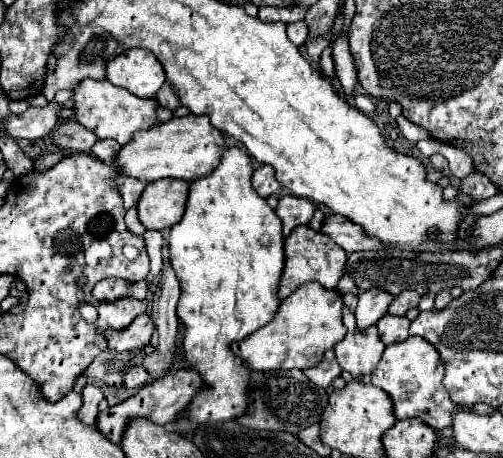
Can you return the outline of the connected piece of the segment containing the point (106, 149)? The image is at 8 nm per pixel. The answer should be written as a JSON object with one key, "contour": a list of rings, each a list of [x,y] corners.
{"contour":[[[104,139],[104,141],[96,141],[96,145],[92,147],[92,155],[96,155],[100,161],[104,161],[106,165],[110,165],[110,167],[116,167],[118,171],[120,171],[120,167],[118,167],[118,163],[116,163],[116,153],[120,151],[120,145],[116,143],[116,141],[112,141],[112,139]]]}

